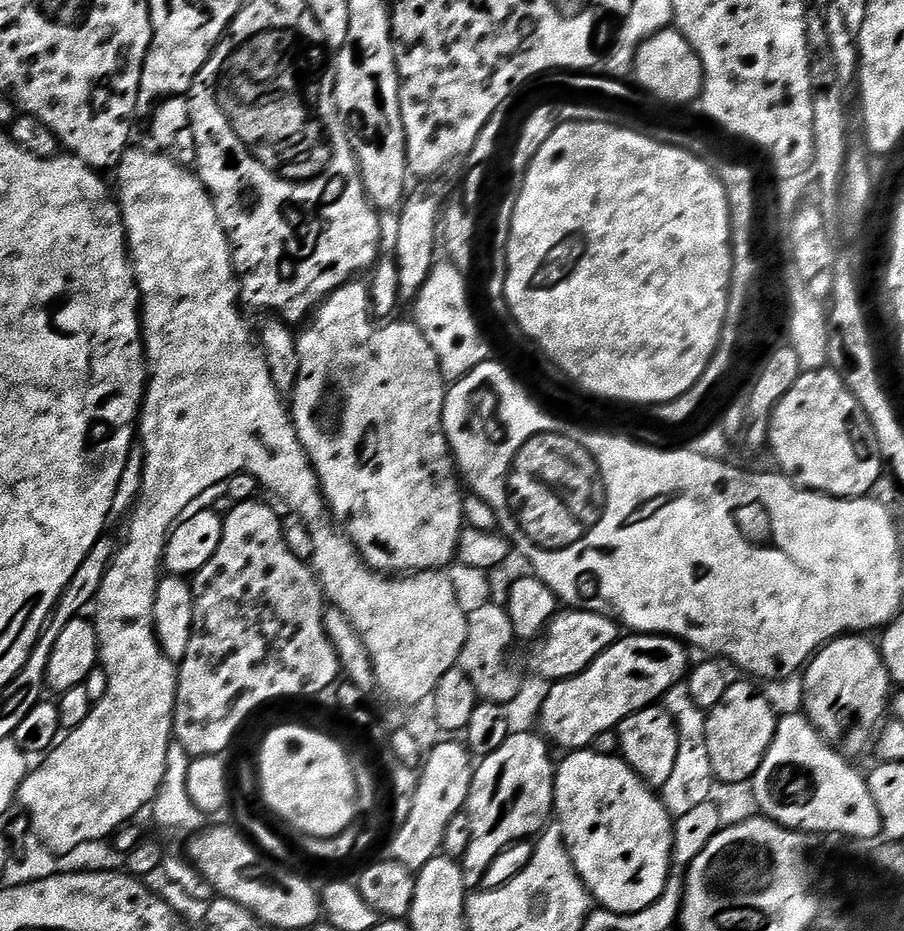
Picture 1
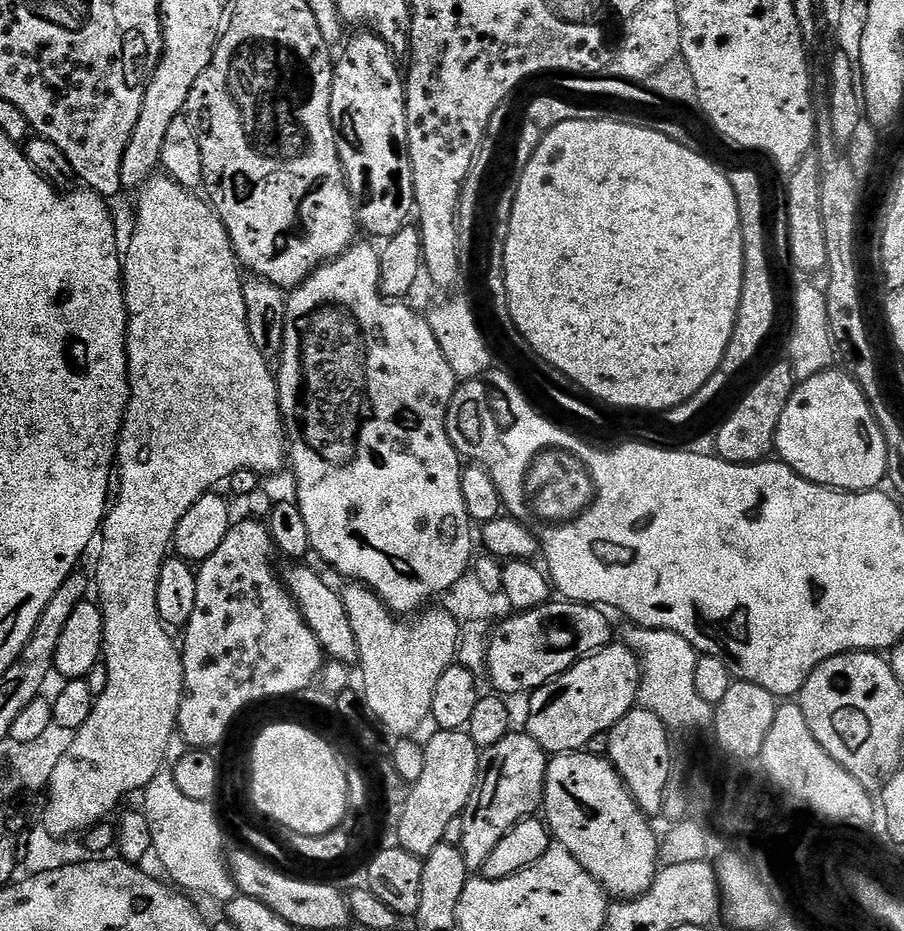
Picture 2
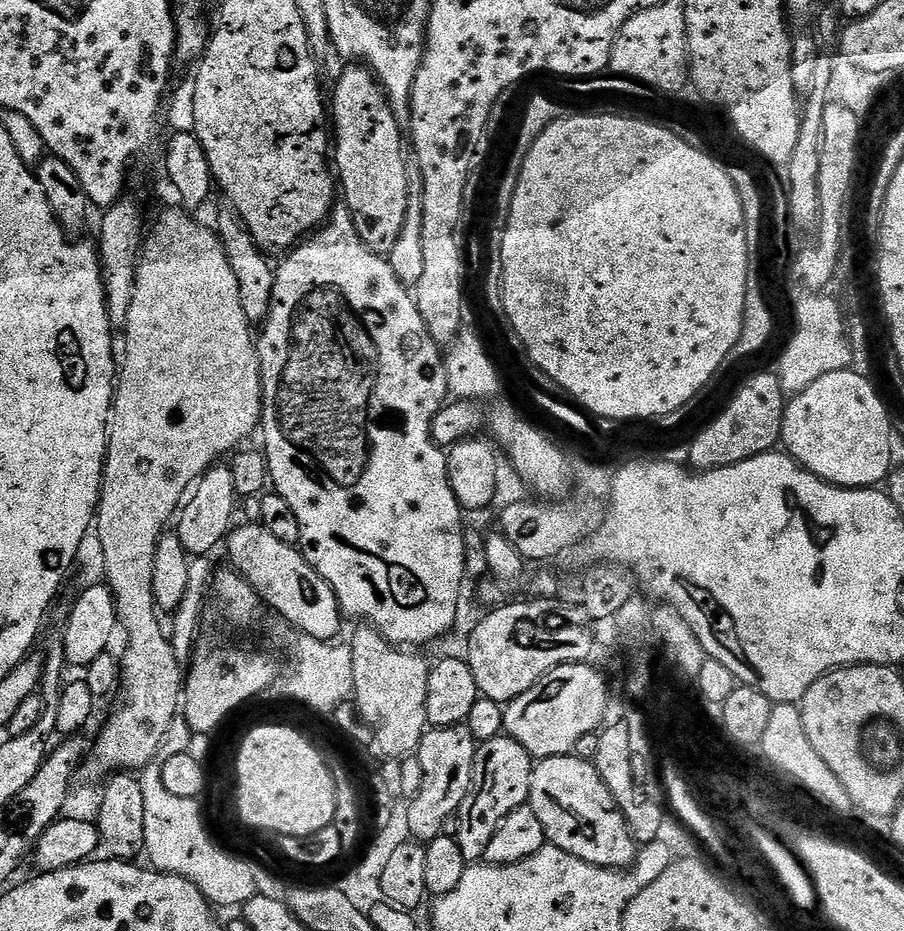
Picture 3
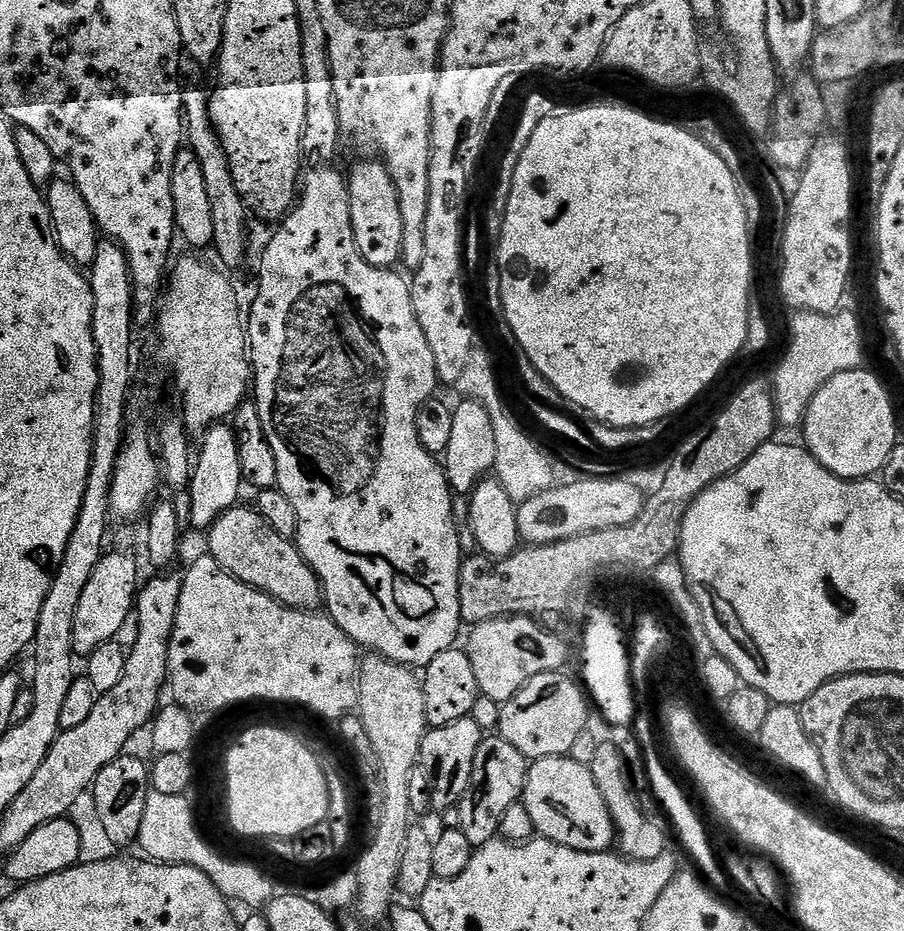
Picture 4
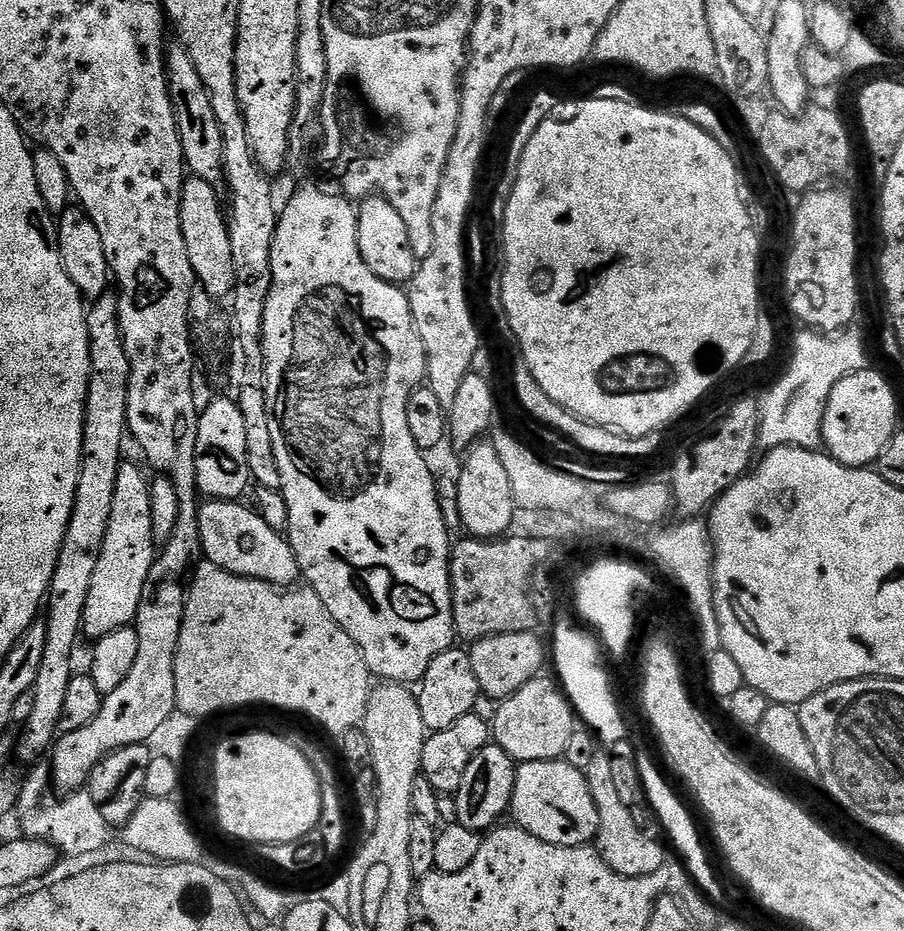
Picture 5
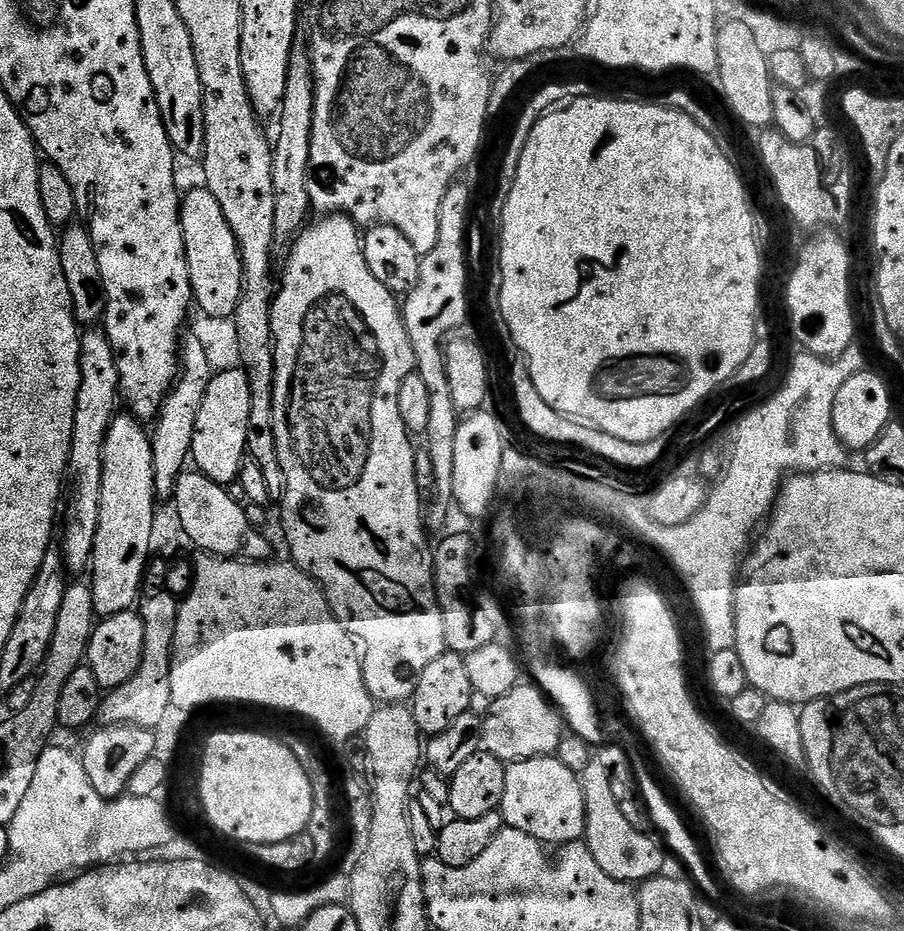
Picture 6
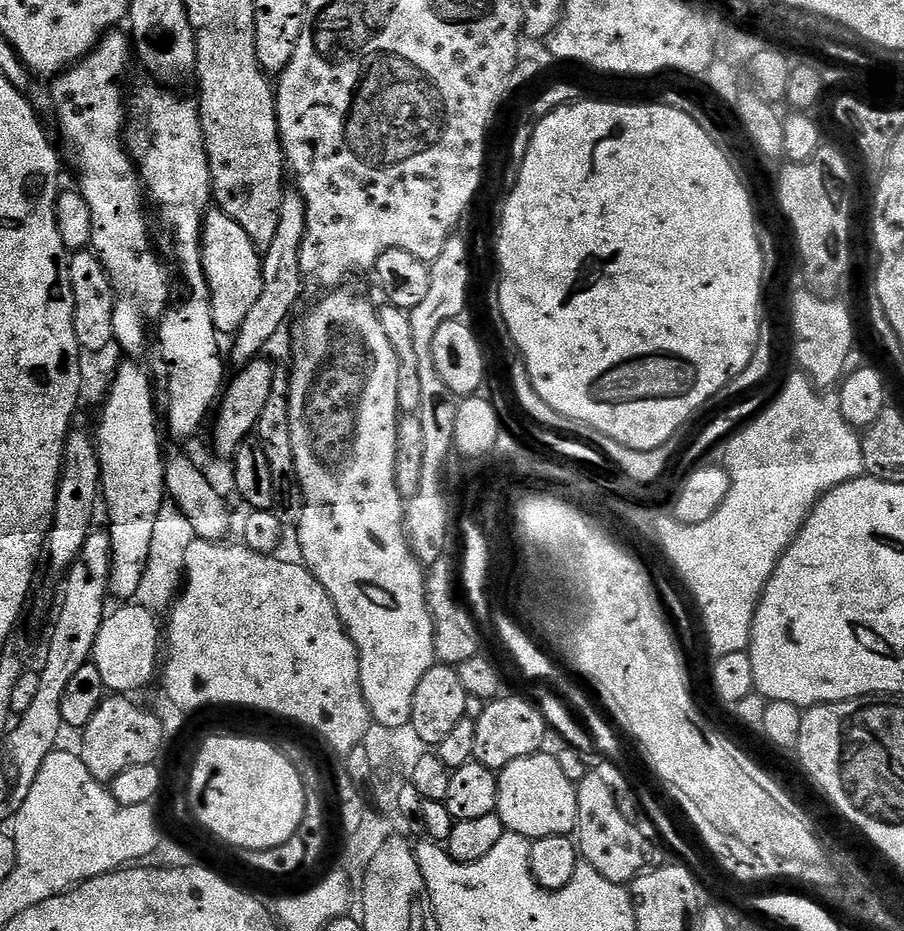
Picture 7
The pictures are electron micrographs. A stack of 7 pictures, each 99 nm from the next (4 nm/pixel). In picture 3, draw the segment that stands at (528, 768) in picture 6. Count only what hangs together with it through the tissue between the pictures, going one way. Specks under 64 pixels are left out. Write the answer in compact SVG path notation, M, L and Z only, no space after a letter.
M575 754L551 756L539 761L532 770L532 789L528 803L538 814L545 838L551 847L566 850L566 854L574 854L574 858L582 858L582 862L590 862L599 868L624 870L635 863L638 851L636 839L593 761L583 760Z

